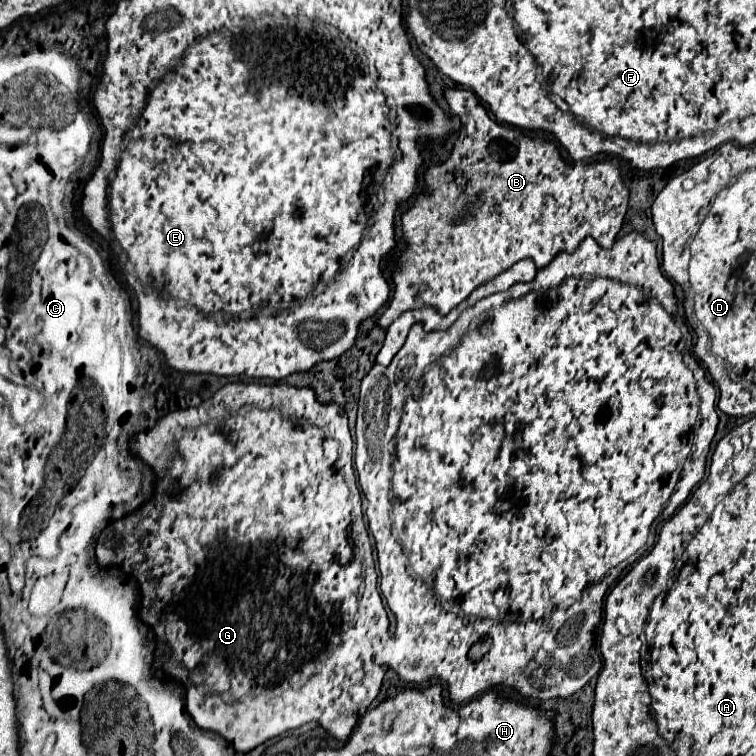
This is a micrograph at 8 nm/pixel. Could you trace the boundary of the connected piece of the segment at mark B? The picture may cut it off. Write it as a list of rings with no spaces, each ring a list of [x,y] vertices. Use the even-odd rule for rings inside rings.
[[[447,90],[445,98],[463,126],[463,134],[457,138],[455,144],[455,150],[461,154],[461,178],[453,180],[453,184],[461,186],[461,190],[445,190],[437,198],[417,200],[413,210],[403,214],[403,218],[419,218],[403,220],[405,236],[431,238],[425,238],[425,242],[407,248],[401,268],[393,274],[393,298],[377,320],[381,328],[387,328],[401,312],[421,306],[433,306],[441,314],[447,314],[451,308],[463,302],[475,286],[491,280],[521,258],[531,258],[537,268],[543,268],[553,260],[557,252],[573,252],[585,236],[595,238],[595,242],[603,248],[611,248],[627,212],[629,190],[621,180],[621,168],[617,160],[605,160],[595,164],[567,164],[553,142],[525,136],[525,132],[519,128],[509,128],[505,124],[495,122],[469,90]],[[435,236],[457,236],[457,242],[453,240],[451,250],[439,246],[439,254],[431,254],[431,242]]]

